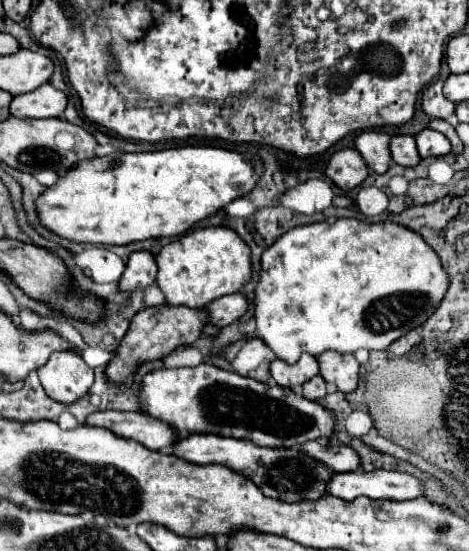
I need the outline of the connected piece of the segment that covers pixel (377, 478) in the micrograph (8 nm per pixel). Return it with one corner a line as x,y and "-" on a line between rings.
353,471
353,473
335,473
333,479
327,483
327,491
333,497
351,501
355,497
369,497
369,499
389,499
389,501
405,501
423,497
425,489
423,483
401,471

